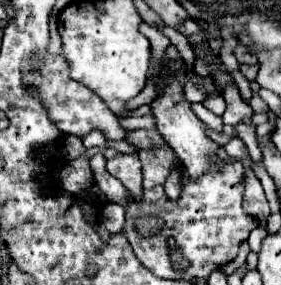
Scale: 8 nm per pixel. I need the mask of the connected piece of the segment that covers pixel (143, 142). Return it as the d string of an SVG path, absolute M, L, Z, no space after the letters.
M133 130L127 134L127 140L143 150L143 148L155 148L159 144L159 132L149 132L149 130Z

